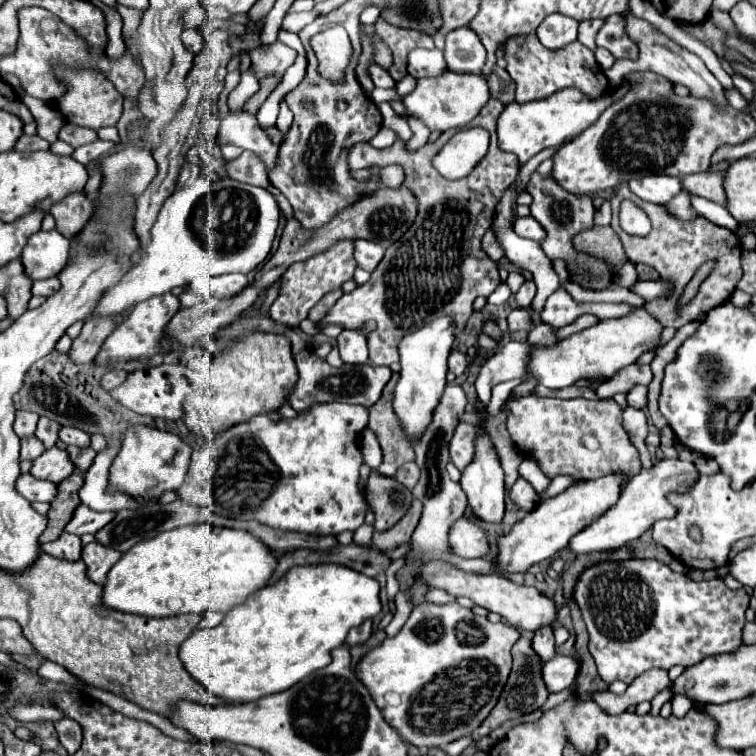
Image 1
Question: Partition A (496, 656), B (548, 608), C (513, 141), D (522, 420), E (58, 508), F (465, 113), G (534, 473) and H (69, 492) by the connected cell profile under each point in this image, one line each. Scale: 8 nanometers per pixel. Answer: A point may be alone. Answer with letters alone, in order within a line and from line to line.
A
B
C
D
E H
F
G

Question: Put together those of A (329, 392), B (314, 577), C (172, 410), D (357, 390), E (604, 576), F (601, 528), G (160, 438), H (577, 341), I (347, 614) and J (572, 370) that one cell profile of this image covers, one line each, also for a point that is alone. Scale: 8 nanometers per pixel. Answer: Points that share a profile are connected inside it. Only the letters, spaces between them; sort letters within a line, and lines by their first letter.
A D
B I
C
E
F
G
H J

